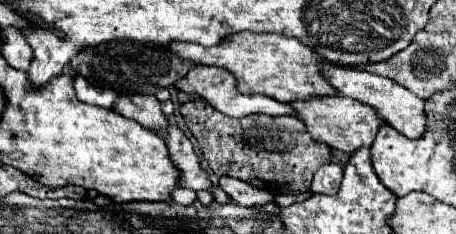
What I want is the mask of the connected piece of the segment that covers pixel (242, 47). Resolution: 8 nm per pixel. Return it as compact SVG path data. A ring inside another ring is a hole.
M240 32L240 34L226 36L216 46L200 46L200 44L176 40L176 42L170 42L168 48L178 58L228 70L236 78L236 88L242 94L262 94L278 102L292 102L292 100L302 100L310 96L336 94L336 90L320 76L318 66L324 58L314 54L308 46L302 46L302 42L296 38L286 38L280 34Z

